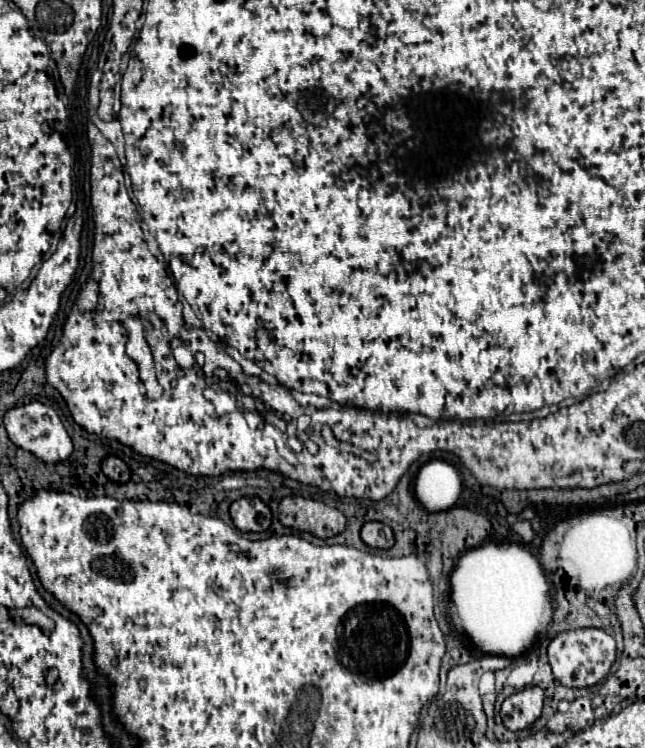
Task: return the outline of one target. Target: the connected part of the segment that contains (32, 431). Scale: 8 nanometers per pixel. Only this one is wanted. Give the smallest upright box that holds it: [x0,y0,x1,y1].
[3,401,73,463]

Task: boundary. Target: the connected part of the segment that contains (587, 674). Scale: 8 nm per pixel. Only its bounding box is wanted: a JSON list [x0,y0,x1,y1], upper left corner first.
[549,629,615,687]

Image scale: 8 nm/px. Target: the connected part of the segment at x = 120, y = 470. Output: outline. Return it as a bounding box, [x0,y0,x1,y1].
[101,457,131,483]

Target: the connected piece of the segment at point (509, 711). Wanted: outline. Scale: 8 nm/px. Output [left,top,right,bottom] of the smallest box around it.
[501,687,543,731]

